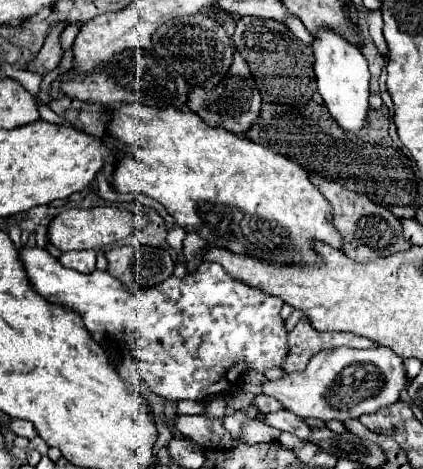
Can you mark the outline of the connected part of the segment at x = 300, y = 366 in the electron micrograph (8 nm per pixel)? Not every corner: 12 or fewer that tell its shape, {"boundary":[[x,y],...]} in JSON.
{"boundary":[[304,316],[290,332],[284,372],[304,372],[324,348],[376,348],[354,334],[324,334]]}

